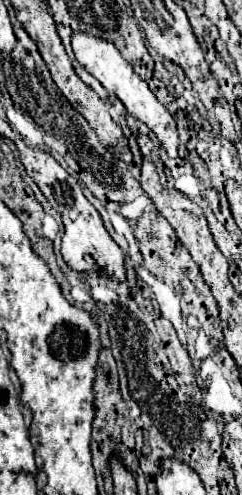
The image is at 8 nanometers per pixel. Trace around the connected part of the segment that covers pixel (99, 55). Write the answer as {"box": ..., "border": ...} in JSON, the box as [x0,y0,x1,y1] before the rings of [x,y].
{"box":[71,32,179,158],"border":[[[73,32],[71,34],[71,48],[77,58],[77,62],[95,76],[103,88],[111,94],[115,94],[127,108],[129,114],[133,114],[137,120],[141,120],[149,130],[155,132],[161,146],[167,150],[171,158],[177,156],[177,144],[179,144],[178,128],[173,116],[167,112],[167,108],[155,98],[155,94],[149,90],[147,82],[143,82],[131,68],[131,64],[121,56],[121,52],[107,40],[101,40],[97,36],[85,34],[85,32]]]}

